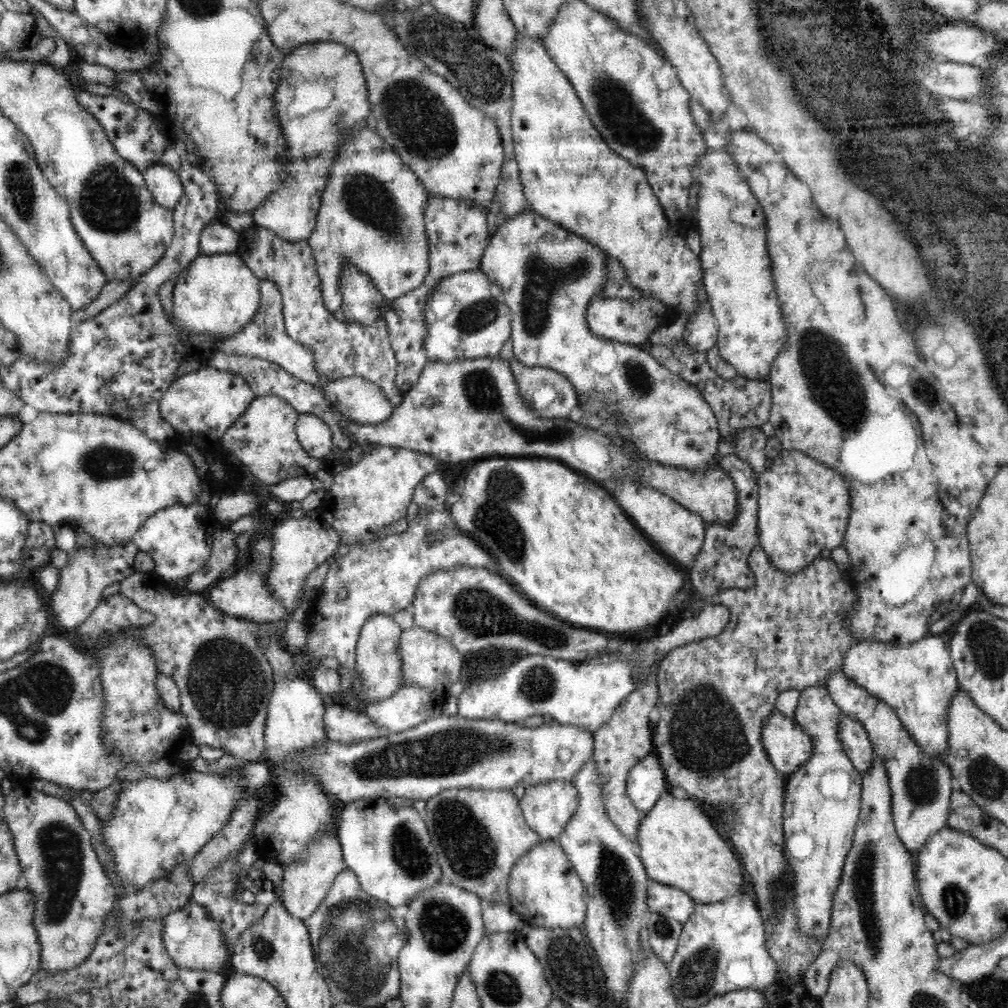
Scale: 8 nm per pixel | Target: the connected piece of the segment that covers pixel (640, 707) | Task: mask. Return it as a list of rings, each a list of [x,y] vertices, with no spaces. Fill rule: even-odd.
[[[654,662],[640,689],[636,689],[628,698],[622,700],[614,709],[610,720],[602,724],[595,732],[593,761],[600,775],[602,802],[610,820],[630,841],[636,843],[638,827],[642,814],[627,795],[626,780],[631,768],[646,755],[654,752],[653,730],[650,728],[650,716],[655,712],[659,698],[657,673],[660,662]]]

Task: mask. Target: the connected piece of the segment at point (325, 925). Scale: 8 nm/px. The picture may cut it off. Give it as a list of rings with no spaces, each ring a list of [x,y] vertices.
[[[345,868],[334,879],[326,899],[314,910],[314,914],[305,921],[307,925],[318,972],[322,974],[328,990],[335,1002],[380,1007],[388,1000],[398,997],[400,990],[400,973],[397,966],[400,949],[405,943],[405,918],[408,914],[407,905],[390,908],[382,902],[369,896],[359,883],[357,874]]]

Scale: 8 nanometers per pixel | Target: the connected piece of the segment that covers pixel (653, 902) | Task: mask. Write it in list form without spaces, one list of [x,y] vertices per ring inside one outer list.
[[[649,880],[647,894],[650,912],[671,917],[682,925],[688,922],[690,915],[695,910],[696,904],[692,897],[679,888]]]

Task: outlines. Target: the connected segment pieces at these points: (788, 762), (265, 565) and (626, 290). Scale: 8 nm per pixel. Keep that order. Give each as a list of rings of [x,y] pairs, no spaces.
[[[778,709],[763,720],[761,735],[762,746],[780,775],[796,772],[810,758],[814,748],[810,735]]]
[[[264,536],[256,539],[256,544],[251,544],[250,562],[246,568],[238,570],[227,578],[222,577],[212,588],[208,589],[209,601],[219,611],[242,620],[254,623],[274,623],[276,620],[284,620],[287,610],[269,593],[267,587],[267,574],[272,561],[272,543],[270,538]]]
[[[614,258],[608,260],[608,278],[600,295],[622,300],[641,300],[646,297],[642,289],[630,283],[624,265]]]

